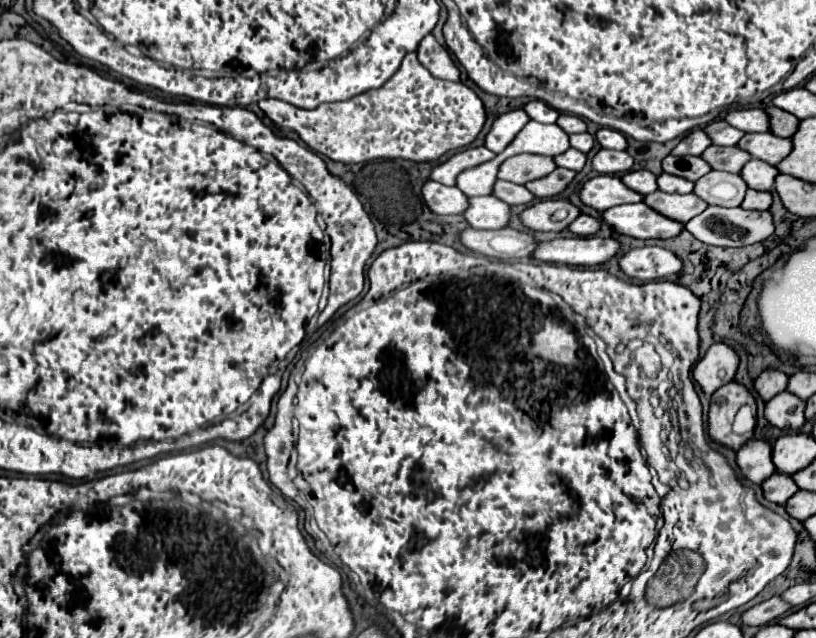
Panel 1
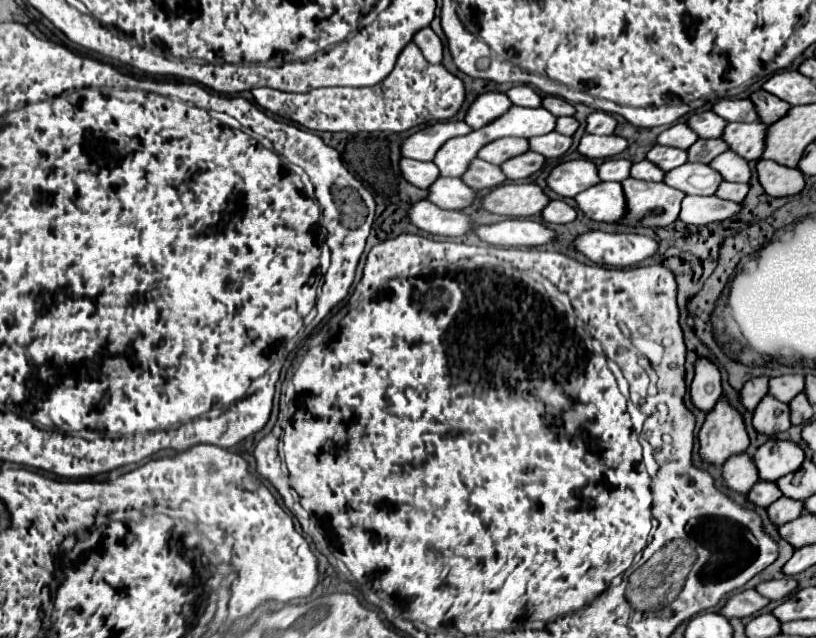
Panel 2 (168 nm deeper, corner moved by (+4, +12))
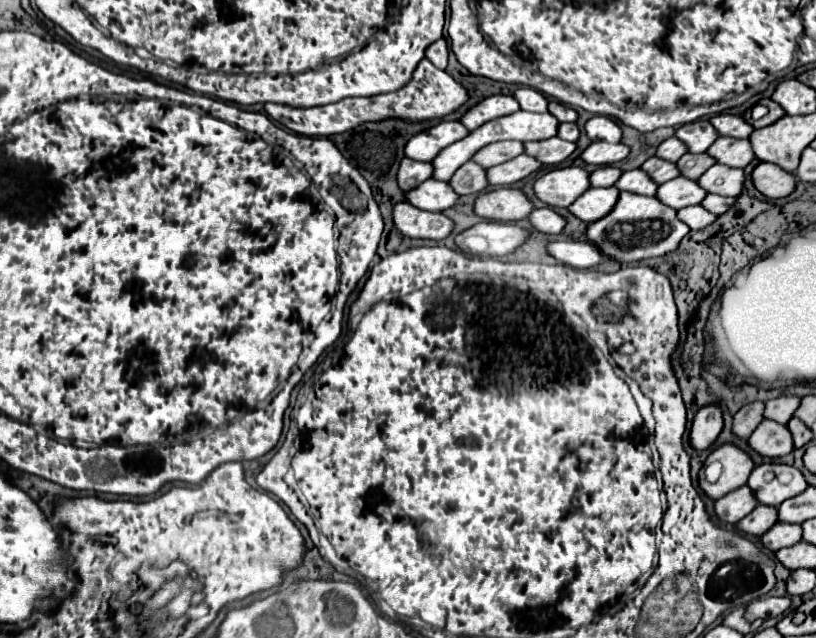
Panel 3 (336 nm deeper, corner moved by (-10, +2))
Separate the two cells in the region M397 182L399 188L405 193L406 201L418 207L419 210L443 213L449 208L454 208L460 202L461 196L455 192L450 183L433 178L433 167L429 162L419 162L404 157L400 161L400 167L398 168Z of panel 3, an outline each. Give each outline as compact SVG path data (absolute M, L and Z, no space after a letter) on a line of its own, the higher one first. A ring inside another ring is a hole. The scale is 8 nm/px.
M404 157L400 161L400 167L397 172L397 182L399 188L404 193L409 190L417 189L424 182L433 178L433 167L429 162L419 162L411 160L411 158Z
M429 178L417 189L405 193L406 201L419 210L443 213L449 208L454 208L460 202L460 195L450 186L448 182Z

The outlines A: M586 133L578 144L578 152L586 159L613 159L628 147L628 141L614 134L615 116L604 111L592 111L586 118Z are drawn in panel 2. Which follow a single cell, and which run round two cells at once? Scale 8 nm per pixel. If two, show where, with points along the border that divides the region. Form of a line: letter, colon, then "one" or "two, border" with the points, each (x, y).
A: two, border (586, 133), (600, 134), (613, 133)

